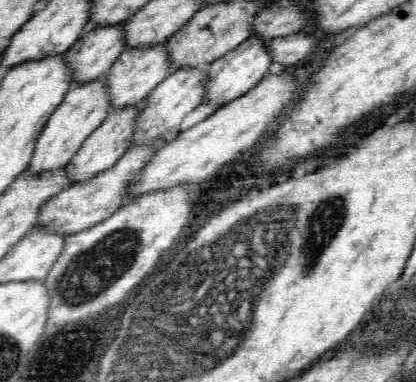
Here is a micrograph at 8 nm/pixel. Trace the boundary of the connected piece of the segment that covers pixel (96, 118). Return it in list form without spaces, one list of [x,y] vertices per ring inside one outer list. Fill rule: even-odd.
[[[100,77],[98,81],[84,81],[82,85],[71,87],[40,132],[32,159],[25,171],[38,175],[44,171],[56,171],[56,169],[66,167],[84,140],[108,116],[110,102],[104,77]]]

